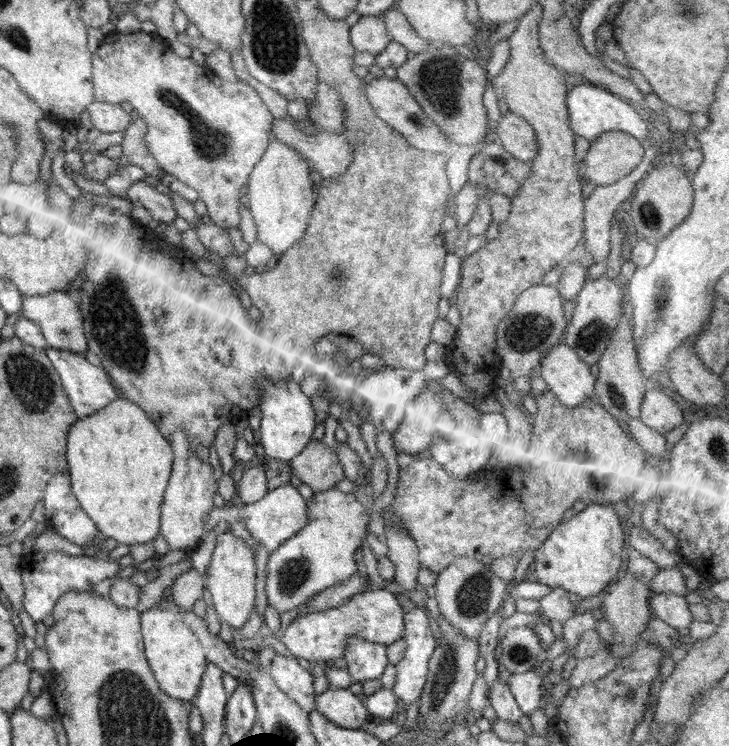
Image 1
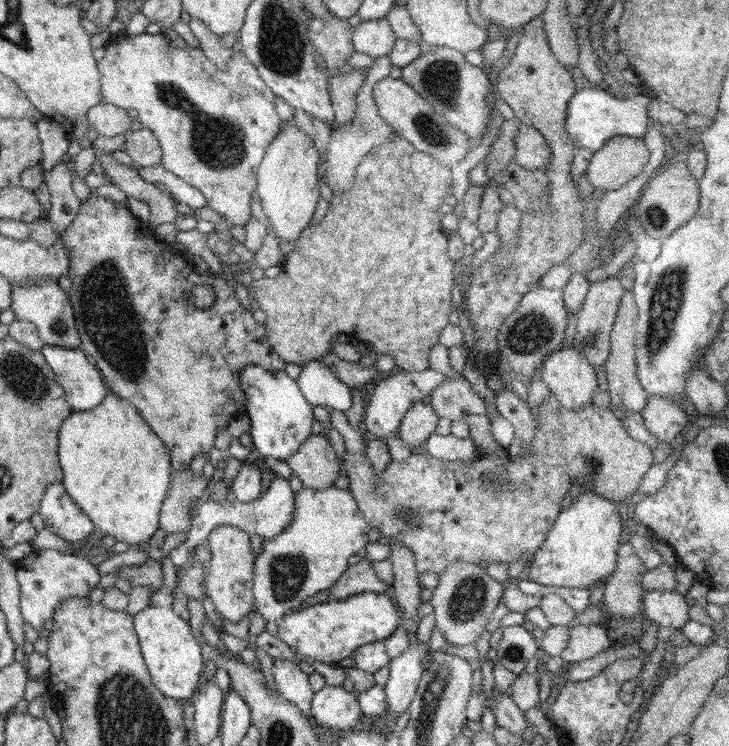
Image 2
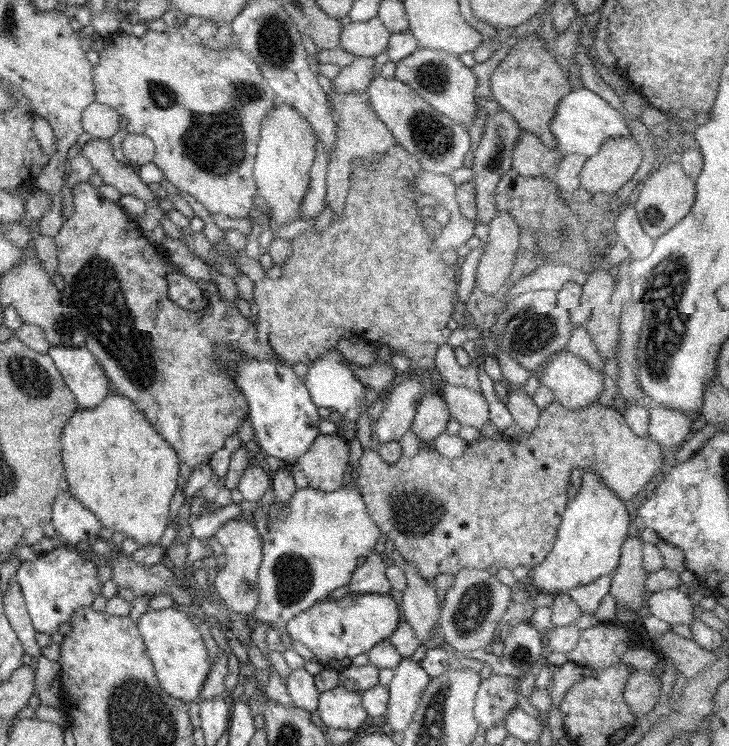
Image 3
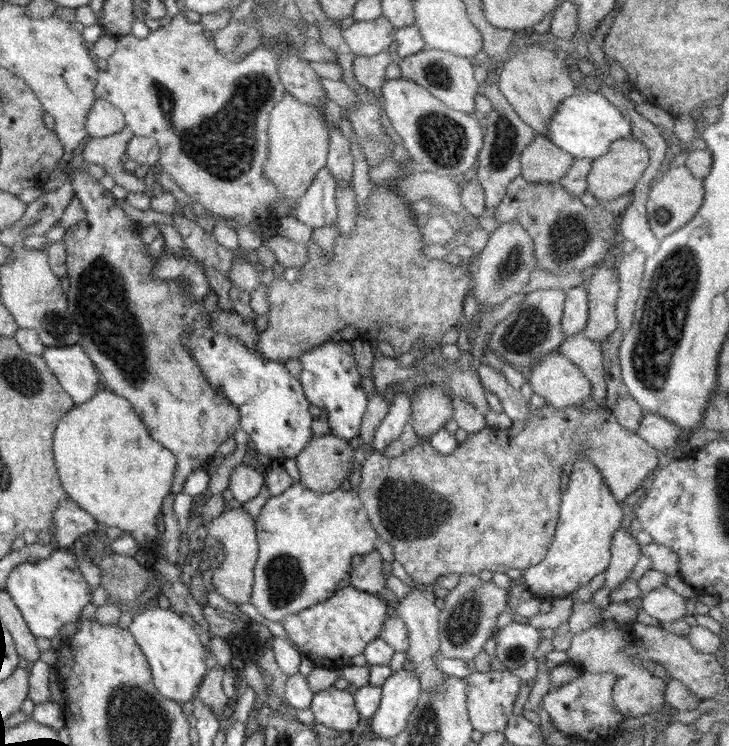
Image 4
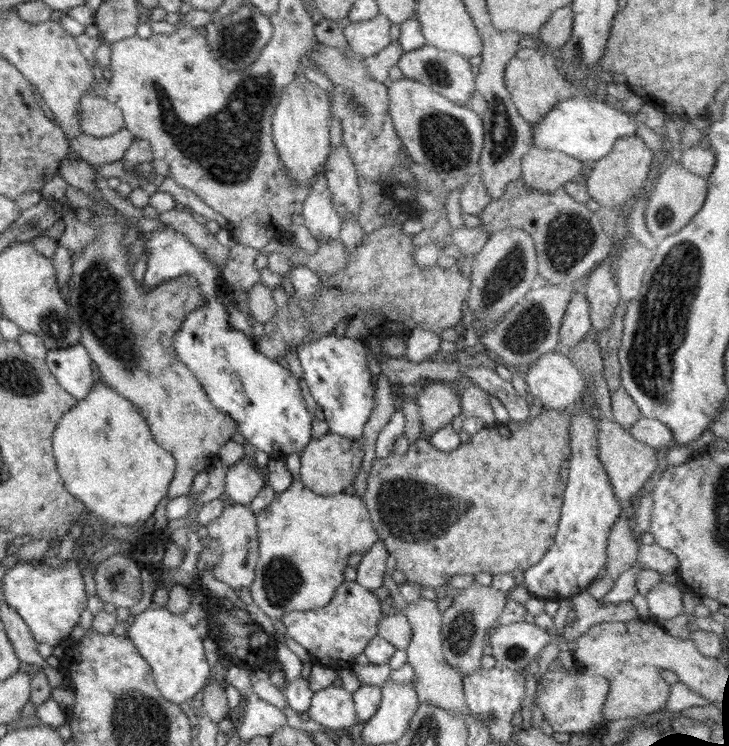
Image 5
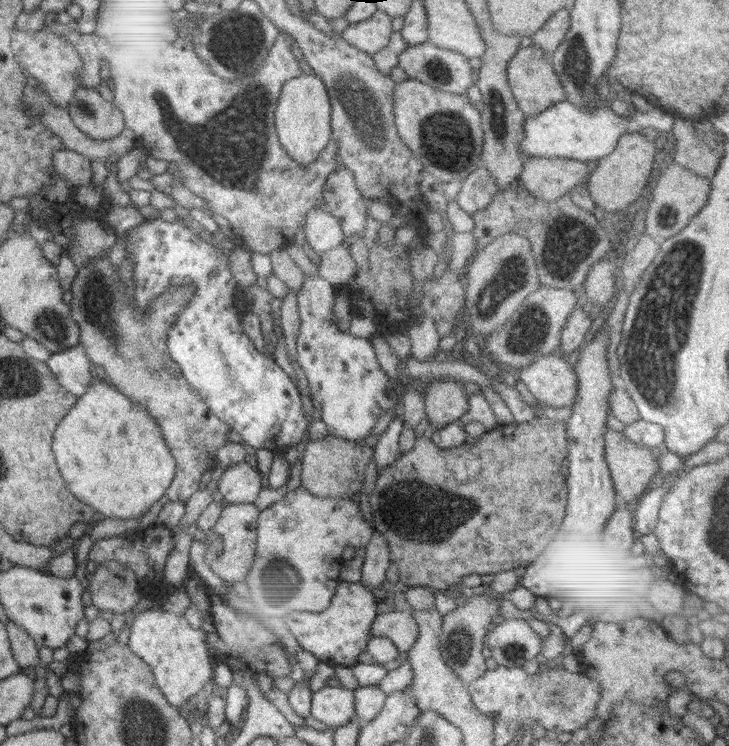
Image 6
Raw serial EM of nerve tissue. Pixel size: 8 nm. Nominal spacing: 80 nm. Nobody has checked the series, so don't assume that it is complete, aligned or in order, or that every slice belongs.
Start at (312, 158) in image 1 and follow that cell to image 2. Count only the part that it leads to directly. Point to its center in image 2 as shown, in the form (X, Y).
(348, 145)

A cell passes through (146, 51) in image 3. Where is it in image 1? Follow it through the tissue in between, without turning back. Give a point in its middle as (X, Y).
(209, 133)

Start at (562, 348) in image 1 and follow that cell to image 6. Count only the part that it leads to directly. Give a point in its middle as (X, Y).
(550, 379)

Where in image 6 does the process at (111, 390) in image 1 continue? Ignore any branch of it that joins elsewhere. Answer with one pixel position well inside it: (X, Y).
(72, 367)

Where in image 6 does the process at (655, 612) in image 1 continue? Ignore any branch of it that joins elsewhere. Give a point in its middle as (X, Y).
(668, 599)

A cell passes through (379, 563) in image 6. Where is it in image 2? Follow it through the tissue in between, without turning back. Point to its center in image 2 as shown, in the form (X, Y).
(358, 579)

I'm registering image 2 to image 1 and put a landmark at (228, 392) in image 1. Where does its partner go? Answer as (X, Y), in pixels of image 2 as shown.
(223, 390)

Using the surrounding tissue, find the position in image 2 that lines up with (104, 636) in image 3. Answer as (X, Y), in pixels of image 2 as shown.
(98, 636)

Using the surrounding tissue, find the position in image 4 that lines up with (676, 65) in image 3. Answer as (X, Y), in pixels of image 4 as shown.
(682, 65)

